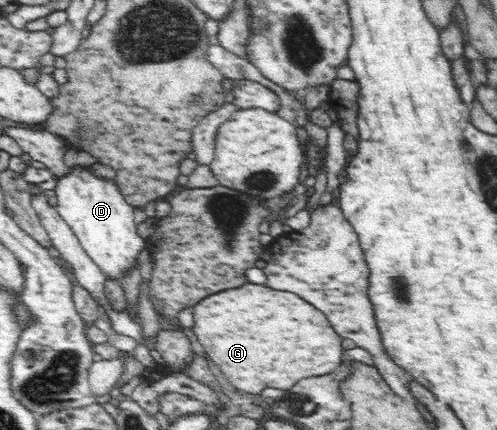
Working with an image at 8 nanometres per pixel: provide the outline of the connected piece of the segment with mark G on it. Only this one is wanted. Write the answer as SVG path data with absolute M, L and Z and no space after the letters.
M243 284L202 298L191 310L194 318L192 330L204 351L217 364L227 382L244 393L261 394L261 390L269 386L289 390L301 378L333 372L345 357L341 345L343 337L331 328L325 314L291 292L277 292L259 284Z

